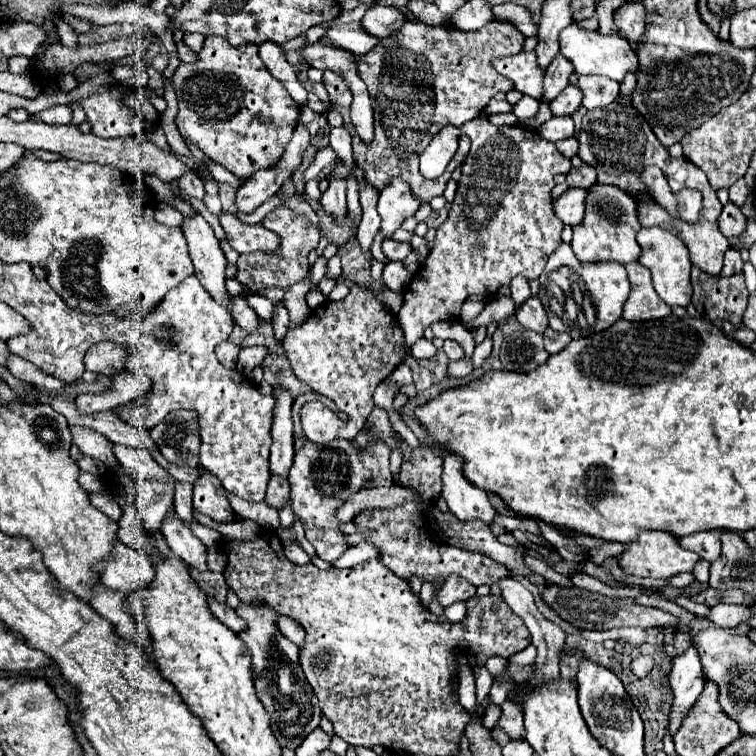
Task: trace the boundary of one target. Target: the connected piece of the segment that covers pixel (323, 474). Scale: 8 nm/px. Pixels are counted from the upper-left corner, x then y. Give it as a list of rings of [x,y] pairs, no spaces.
[[[314,391],[296,397],[294,405],[292,405],[294,463],[292,463],[290,471],[288,471],[288,481],[290,481],[290,487],[292,487],[292,491],[290,491],[292,509],[302,519],[304,531],[306,531],[306,539],[314,545],[316,555],[320,559],[324,559],[324,561],[334,561],[348,549],[346,543],[344,543],[346,537],[340,535],[340,531],[338,531],[338,527],[342,523],[334,517],[334,511],[336,511],[338,505],[342,505],[350,495],[358,493],[360,489],[378,487],[378,485],[382,485],[382,487],[394,485],[392,473],[390,473],[390,463],[388,463],[390,449],[382,441],[376,441],[372,447],[366,447],[366,449],[356,449],[350,441],[338,439],[338,451],[336,449],[328,449],[328,447],[320,447],[316,443],[310,443],[306,439],[304,431],[302,431],[302,425],[300,425],[302,401],[322,401],[342,421],[346,421],[346,415],[342,411],[338,411],[330,399],[326,399],[324,395],[314,393]]]

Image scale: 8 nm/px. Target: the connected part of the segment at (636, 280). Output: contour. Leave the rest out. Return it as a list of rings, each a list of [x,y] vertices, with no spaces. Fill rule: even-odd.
[[[628,263],[626,265],[628,279],[630,279],[630,297],[624,305],[624,317],[630,321],[650,321],[650,319],[662,319],[670,315],[670,307],[658,299],[650,271],[642,267],[640,263]]]

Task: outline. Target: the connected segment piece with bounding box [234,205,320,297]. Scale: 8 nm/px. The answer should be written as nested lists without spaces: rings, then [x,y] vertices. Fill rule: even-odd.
[[[278,205],[276,209],[272,209],[264,217],[262,225],[268,227],[270,231],[274,231],[282,239],[282,243],[278,245],[278,251],[274,251],[274,253],[254,251],[254,253],[246,253],[246,255],[238,257],[238,261],[236,261],[238,271],[236,271],[234,279],[238,279],[244,287],[242,297],[258,295],[258,293],[262,293],[264,289],[270,289],[270,287],[288,289],[296,281],[304,279],[304,275],[308,273],[308,253],[312,249],[316,249],[316,245],[320,241],[320,229],[316,225],[312,225],[306,217],[292,213],[286,205]]]

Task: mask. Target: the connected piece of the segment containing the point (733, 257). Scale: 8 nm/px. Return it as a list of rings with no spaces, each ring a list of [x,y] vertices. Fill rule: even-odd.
[[[728,249],[726,251],[726,257],[724,257],[724,267],[720,271],[722,277],[730,277],[734,273],[740,273],[742,271],[742,259],[740,259],[740,253],[736,249]]]

